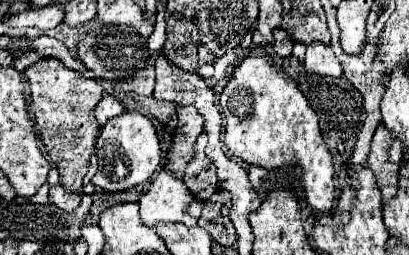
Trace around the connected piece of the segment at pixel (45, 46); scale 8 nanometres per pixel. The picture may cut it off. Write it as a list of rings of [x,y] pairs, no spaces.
[[[38,36],[38,38],[32,38],[30,40],[30,46],[32,50],[36,50],[38,54],[42,56],[52,56],[52,58],[58,58],[62,60],[64,65],[71,70],[83,72],[85,67],[79,65],[78,62],[71,56],[70,50],[64,46],[64,42],[56,40],[56,38],[50,38],[50,36]]]

